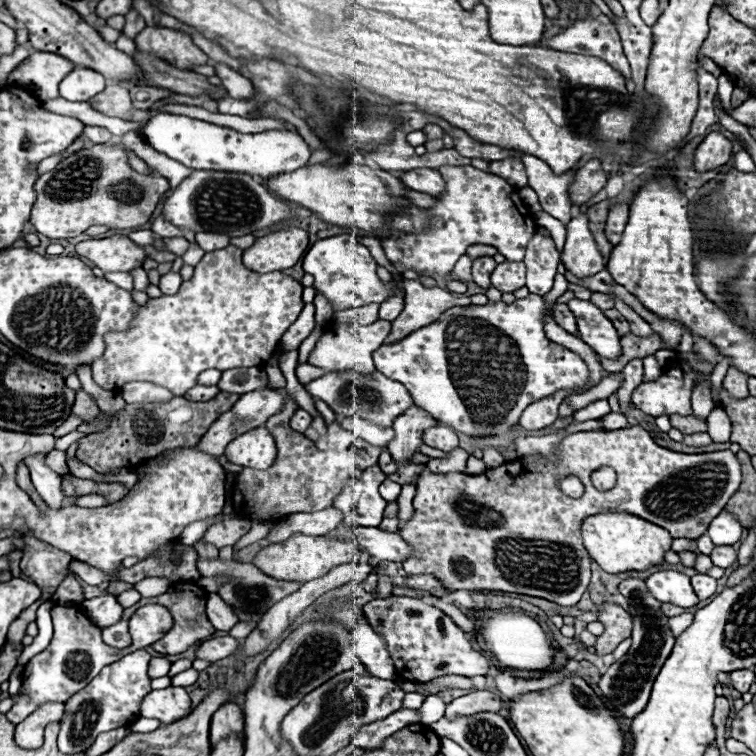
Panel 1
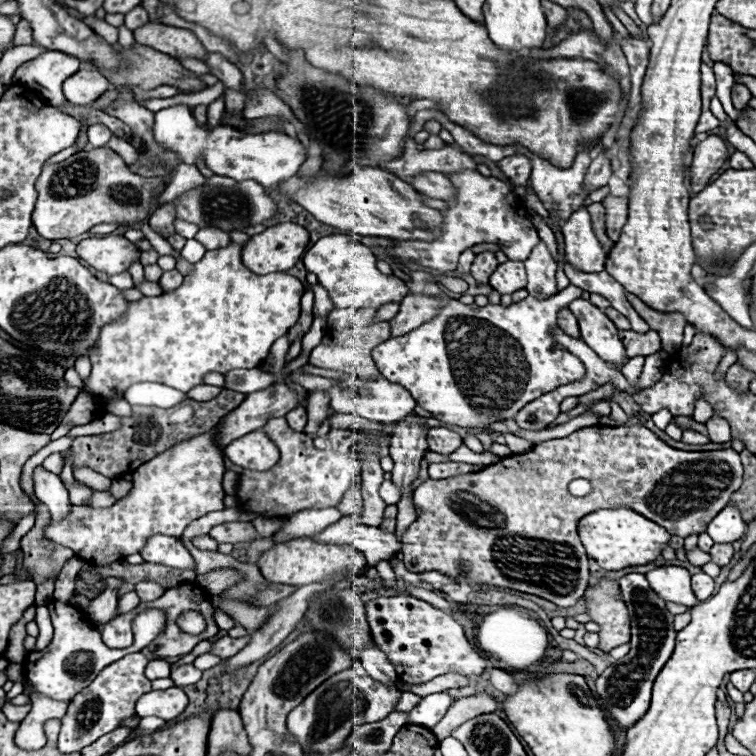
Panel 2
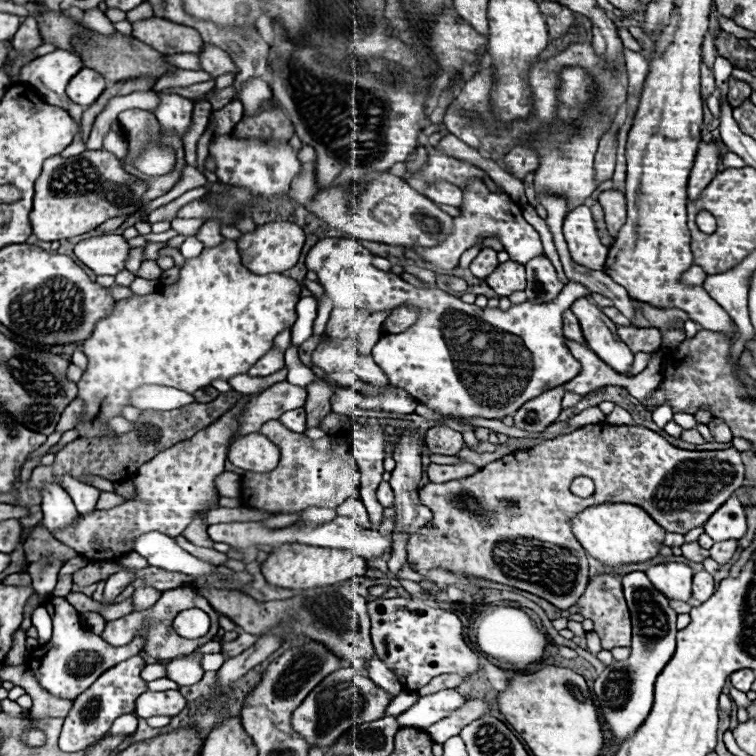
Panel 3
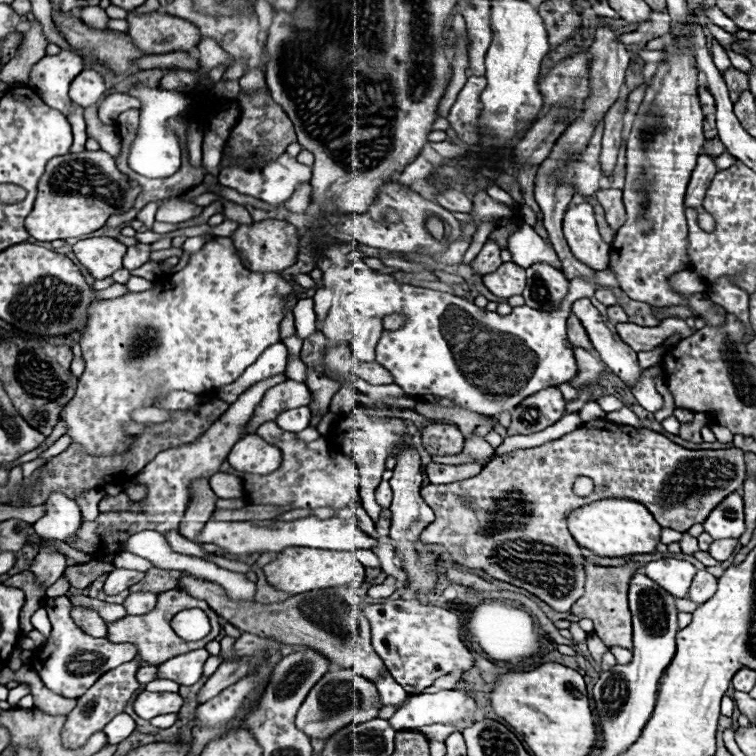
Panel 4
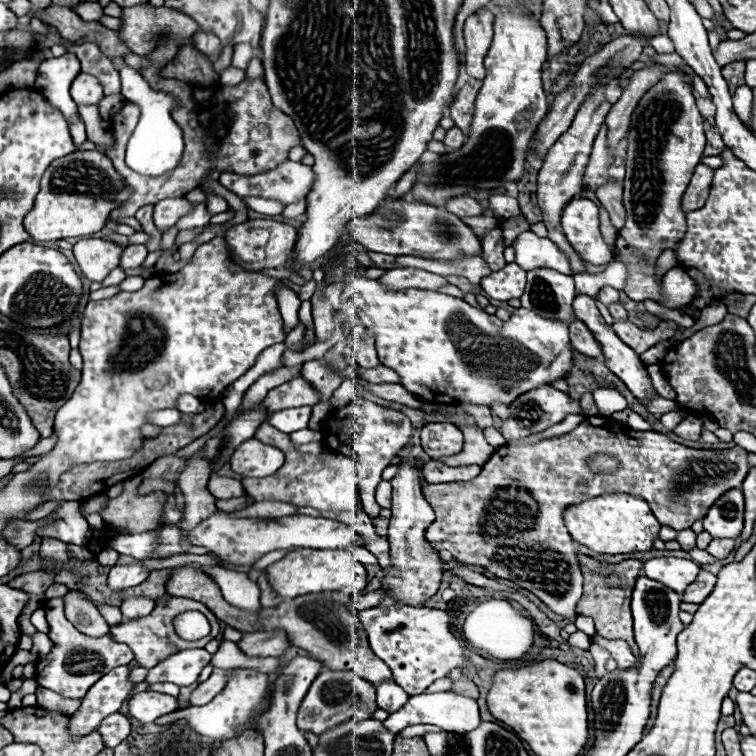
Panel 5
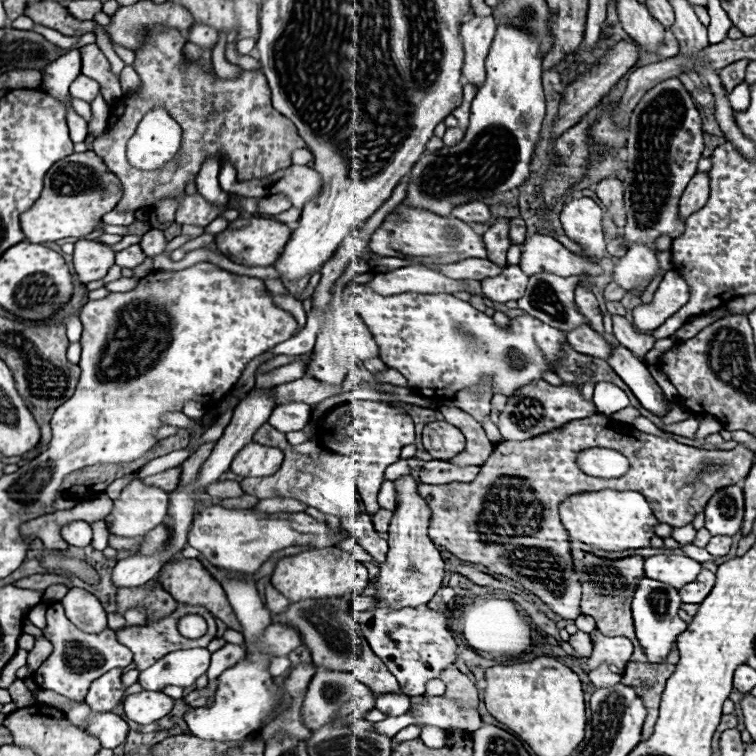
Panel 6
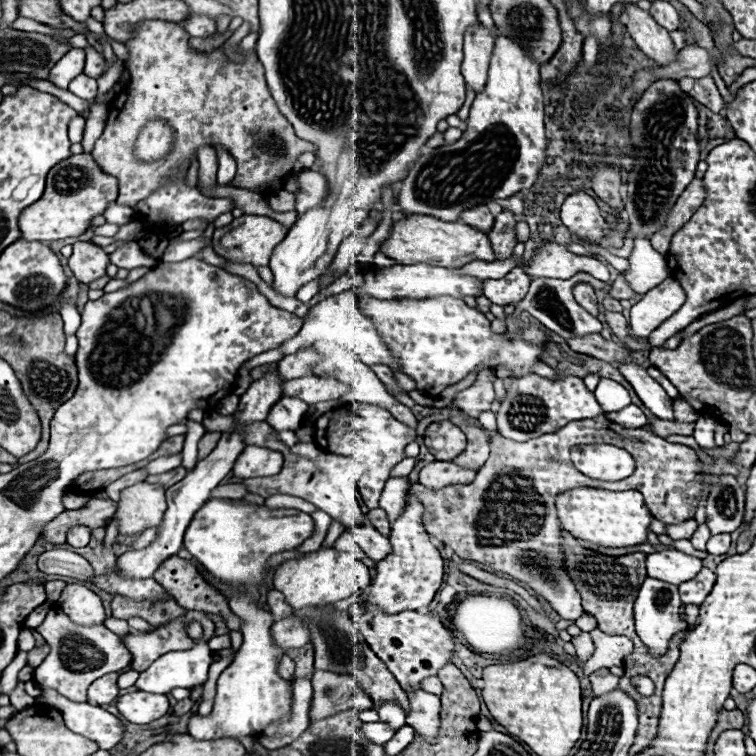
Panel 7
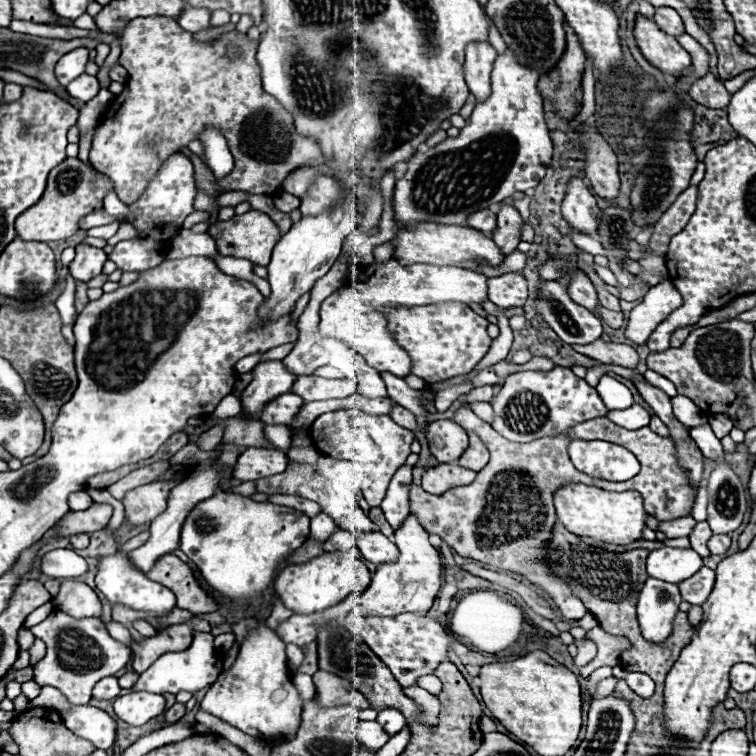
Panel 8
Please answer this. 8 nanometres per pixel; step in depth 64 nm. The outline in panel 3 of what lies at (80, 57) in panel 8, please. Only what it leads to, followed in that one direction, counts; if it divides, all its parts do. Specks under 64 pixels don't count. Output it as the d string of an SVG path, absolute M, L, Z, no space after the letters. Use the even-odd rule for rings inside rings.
M56 50L56 52L52 52L52 54L40 56L40 58L32 60L32 62L28 62L28 64L22 68L22 82L24 82L24 84L30 84L32 88L36 88L38 94L42 96L42 100L44 100L46 104L58 106L58 108L66 110L66 112L72 116L72 120L78 124L78 136L76 136L76 140L60 154L60 156L64 158L77 156L80 152L86 150L85 143L82 142L82 132L80 132L80 118L82 118L84 108L82 108L82 106L76 106L76 104L66 96L66 86L68 86L68 82L70 82L82 68L84 68L84 64L82 64L82 60L80 60L80 56L74 54L74 52L68 52L68 50Z

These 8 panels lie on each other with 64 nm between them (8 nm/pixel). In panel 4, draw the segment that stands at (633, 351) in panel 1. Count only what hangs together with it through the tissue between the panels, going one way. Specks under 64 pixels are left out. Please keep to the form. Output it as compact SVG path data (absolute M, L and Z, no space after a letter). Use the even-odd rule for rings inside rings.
M664 318L654 328L644 328L644 326L638 326L638 324L632 324L632 322L624 322L624 324L616 324L616 330L618 330L620 338L632 350L636 350L636 352L648 352L648 350L654 350L656 346L660 346L672 334L680 334L682 338L688 338L692 332L704 326L706 326L706 322L700 318L696 318L694 329L690 328L684 320Z

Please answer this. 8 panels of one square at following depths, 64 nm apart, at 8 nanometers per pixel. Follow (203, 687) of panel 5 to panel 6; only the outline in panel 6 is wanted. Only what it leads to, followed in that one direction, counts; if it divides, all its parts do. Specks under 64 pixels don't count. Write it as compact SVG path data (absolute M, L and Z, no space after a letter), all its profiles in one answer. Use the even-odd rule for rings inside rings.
M202 688L202 690L194 690L194 692L190 692L190 694L184 698L184 704L190 706L190 708L204 706L204 702L206 702L206 694L208 694L206 688Z

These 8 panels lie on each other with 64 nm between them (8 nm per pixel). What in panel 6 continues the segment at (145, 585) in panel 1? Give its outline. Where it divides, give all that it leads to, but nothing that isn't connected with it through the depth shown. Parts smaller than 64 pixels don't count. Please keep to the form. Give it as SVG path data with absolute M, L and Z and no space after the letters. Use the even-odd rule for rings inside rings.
M138 608L128 610L128 612L124 614L124 618L126 618L128 626L144 626L144 624L146 624L146 614L144 614L142 610L138 610Z

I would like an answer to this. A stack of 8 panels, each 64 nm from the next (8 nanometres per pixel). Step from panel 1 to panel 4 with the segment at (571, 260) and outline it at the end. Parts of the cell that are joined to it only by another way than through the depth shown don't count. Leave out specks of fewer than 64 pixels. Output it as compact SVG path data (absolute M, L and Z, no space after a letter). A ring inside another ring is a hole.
M588 202L574 204L564 214L564 236L574 256L592 270L604 270L610 262L610 246L602 242L594 208Z

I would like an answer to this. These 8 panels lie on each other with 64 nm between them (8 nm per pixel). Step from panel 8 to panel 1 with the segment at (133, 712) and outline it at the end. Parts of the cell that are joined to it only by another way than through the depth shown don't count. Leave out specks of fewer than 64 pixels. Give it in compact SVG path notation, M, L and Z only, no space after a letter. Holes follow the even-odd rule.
M168 686L164 690L152 690L140 704L140 716L156 718L162 724L172 724L190 712L190 696L184 688Z

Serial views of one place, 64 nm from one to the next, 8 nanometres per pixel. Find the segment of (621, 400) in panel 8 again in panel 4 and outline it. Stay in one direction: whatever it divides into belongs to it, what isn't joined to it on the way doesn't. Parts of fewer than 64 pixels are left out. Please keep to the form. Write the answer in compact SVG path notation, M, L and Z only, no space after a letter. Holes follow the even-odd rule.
M612 395L600 397L597 403L600 405L602 410L604 410L604 412L614 412L614 410L620 410L620 408L624 406L618 398L614 398Z

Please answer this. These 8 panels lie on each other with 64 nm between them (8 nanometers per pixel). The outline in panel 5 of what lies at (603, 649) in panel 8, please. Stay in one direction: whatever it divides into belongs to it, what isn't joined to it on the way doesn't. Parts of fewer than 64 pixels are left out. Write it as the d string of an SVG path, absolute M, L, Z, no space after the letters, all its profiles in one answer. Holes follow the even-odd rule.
M598 634L593 636L593 639L598 642L598 646L602 646L604 650L610 652L610 656L618 662L618 668L626 670L636 662L636 658L632 656L632 650L630 650L630 646L626 642L622 642L622 640L606 640L606 638L598 636Z

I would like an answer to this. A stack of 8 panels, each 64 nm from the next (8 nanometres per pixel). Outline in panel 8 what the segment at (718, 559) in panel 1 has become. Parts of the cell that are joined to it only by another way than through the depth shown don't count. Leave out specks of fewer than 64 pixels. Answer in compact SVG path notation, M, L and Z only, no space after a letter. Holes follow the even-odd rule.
M714 534L708 540L708 548L712 554L724 554L730 548L730 536L728 534Z

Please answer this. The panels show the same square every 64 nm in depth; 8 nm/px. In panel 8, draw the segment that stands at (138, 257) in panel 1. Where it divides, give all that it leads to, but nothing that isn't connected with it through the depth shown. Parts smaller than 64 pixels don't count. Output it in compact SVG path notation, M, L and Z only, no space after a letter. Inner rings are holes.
M78 244L76 246L76 258L70 262L68 270L76 280L88 282L94 276L102 274L102 266L106 260L108 260L108 254L104 254L104 250L92 248L86 244Z

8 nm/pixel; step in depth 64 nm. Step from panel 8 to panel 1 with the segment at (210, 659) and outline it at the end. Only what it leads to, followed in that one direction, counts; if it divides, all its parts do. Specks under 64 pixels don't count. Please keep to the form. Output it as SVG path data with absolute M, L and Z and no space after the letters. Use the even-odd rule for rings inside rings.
M188 668L188 670L172 676L172 686L182 686L182 688L186 688L186 686L192 686L196 680L198 680L198 670Z

